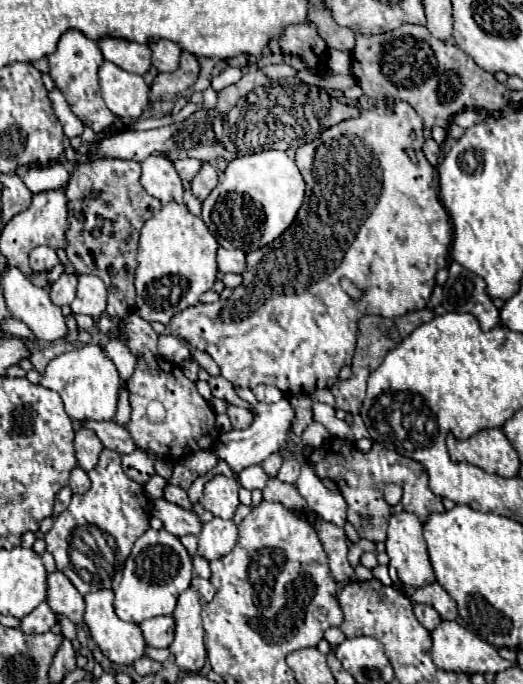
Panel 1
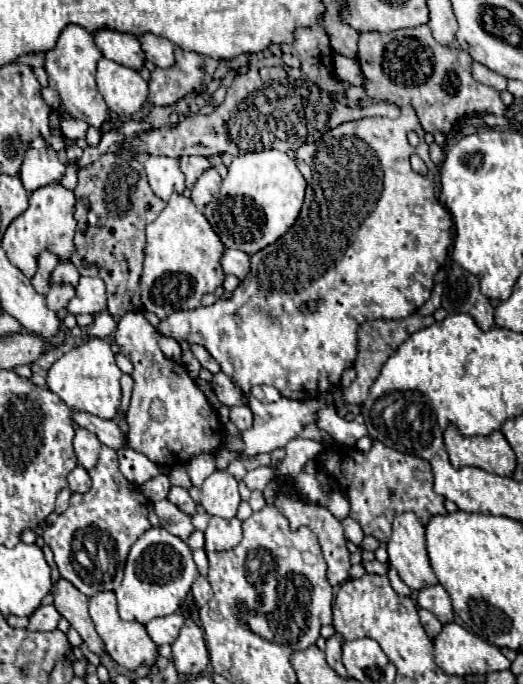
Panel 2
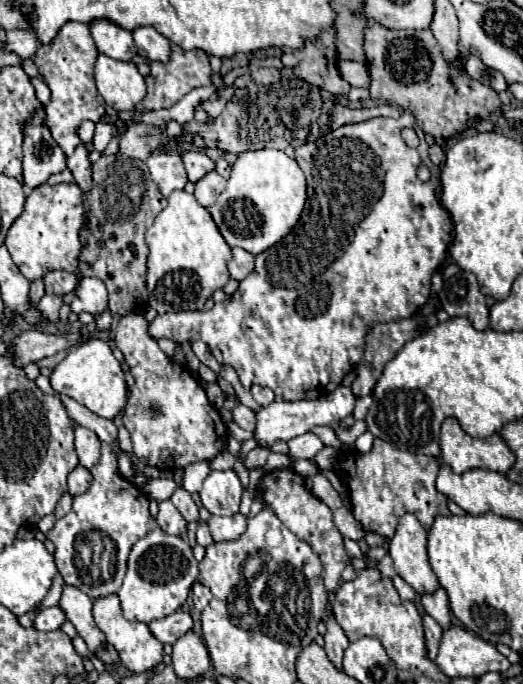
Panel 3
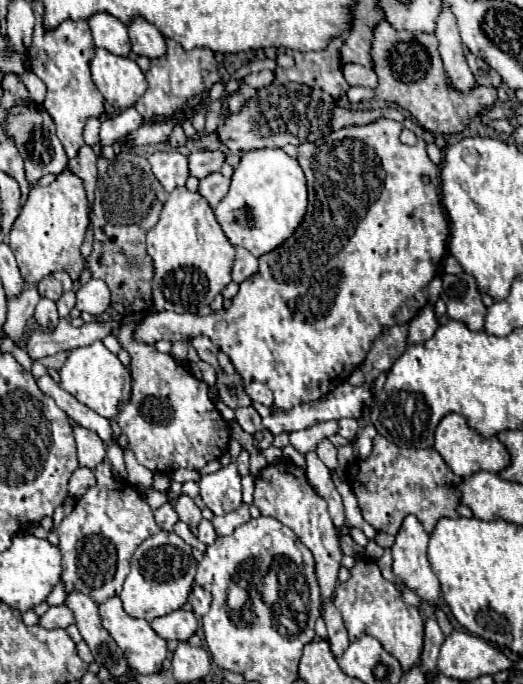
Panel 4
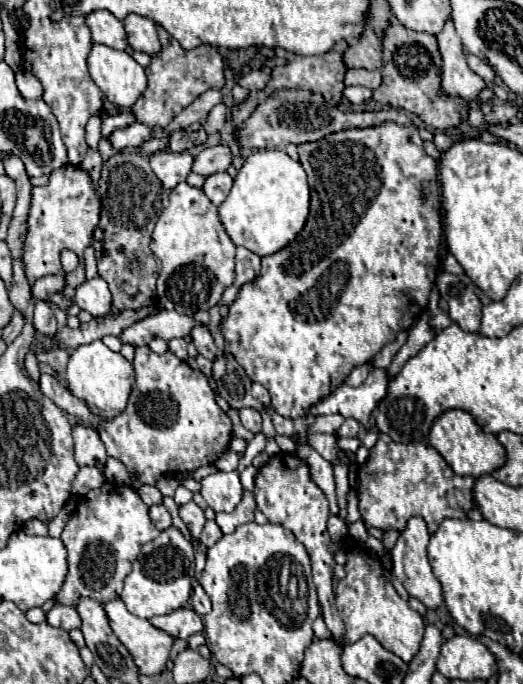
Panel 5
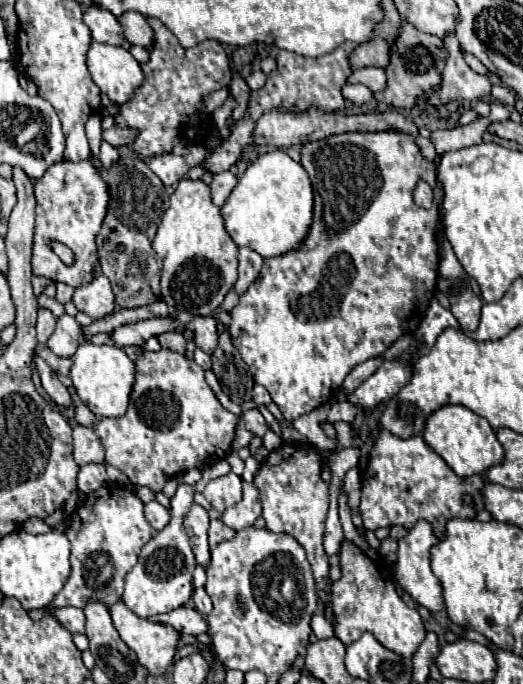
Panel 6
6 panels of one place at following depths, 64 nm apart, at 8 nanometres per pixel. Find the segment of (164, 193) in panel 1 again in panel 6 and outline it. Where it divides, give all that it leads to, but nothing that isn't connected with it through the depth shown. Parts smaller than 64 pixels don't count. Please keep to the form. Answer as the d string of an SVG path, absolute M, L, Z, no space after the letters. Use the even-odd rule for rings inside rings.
M200 146L196 150L192 150L188 156L176 156L176 154L160 154L160 156L154 156L148 162L150 170L166 184L166 186L176 186L184 176L186 172L200 164L204 160L204 154L206 154L206 148Z

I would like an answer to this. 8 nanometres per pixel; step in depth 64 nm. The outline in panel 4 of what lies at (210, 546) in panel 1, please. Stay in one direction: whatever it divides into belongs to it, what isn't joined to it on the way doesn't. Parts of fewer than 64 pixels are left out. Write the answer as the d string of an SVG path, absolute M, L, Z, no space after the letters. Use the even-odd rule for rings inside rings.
M242 502L242 506L236 510L236 512L228 512L228 514L222 514L222 516L214 516L212 524L218 532L218 536L228 536L232 534L238 526L246 524L250 520L250 506Z

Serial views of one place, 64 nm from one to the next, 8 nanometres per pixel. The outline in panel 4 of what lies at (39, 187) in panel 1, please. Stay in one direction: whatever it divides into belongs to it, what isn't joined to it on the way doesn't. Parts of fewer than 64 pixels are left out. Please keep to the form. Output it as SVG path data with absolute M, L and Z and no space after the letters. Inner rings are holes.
M24 104L24 108L16 108L16 112L8 116L4 128L8 128L8 136L16 140L16 148L20 150L20 156L24 158L28 182L36 182L44 174L60 174L66 168L68 156L56 136L54 120L48 116L42 104Z

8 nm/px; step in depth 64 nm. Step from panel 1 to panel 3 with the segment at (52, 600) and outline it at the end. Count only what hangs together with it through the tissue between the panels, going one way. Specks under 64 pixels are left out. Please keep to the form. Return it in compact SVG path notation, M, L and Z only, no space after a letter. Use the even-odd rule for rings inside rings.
M64 586L62 600L60 600L60 608L66 612L68 620L76 626L78 634L84 638L84 642L90 648L90 652L98 660L102 660L106 666L118 668L120 666L118 652L114 648L110 648L110 644L106 642L106 636L96 626L96 622L92 618L92 604L94 604L92 598L88 598L78 588Z

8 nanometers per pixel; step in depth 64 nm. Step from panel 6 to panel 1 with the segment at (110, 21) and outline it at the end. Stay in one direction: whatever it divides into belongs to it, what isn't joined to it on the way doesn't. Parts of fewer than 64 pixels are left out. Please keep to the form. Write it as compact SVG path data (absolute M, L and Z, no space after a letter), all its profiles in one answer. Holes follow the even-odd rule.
M104 36L98 40L98 46L100 46L104 58L114 62L122 70L142 76L150 68L150 48L146 44Z

